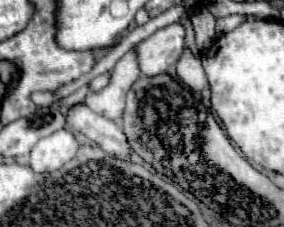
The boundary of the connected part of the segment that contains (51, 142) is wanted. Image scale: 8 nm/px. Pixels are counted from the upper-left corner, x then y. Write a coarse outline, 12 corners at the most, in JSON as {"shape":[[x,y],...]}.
{"shape":[[72,130],[42,138],[28,164],[52,172],[74,158]]}

